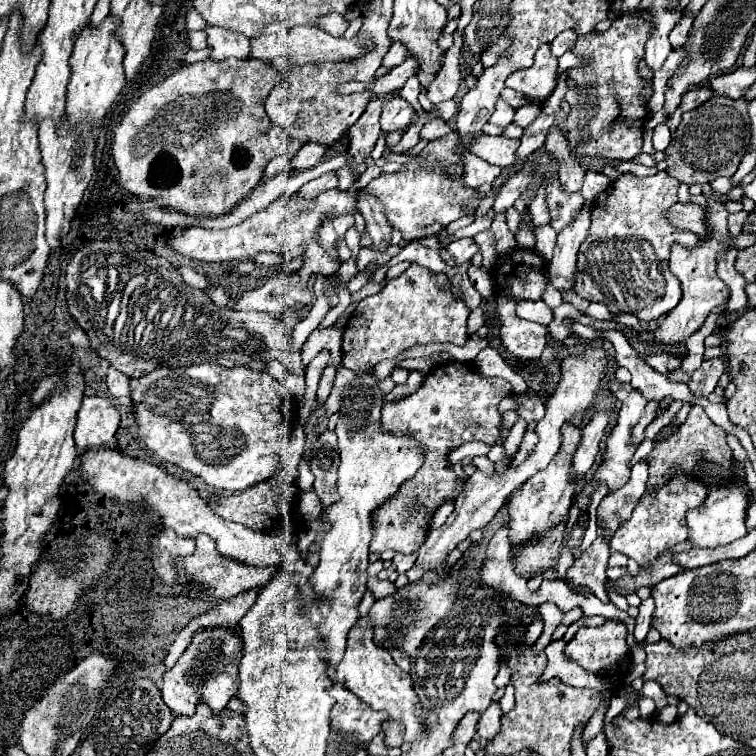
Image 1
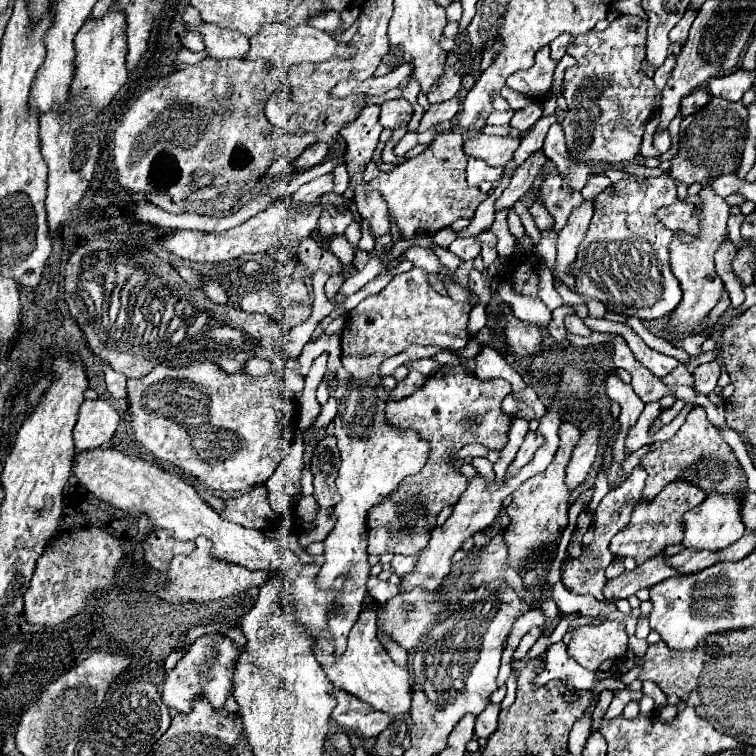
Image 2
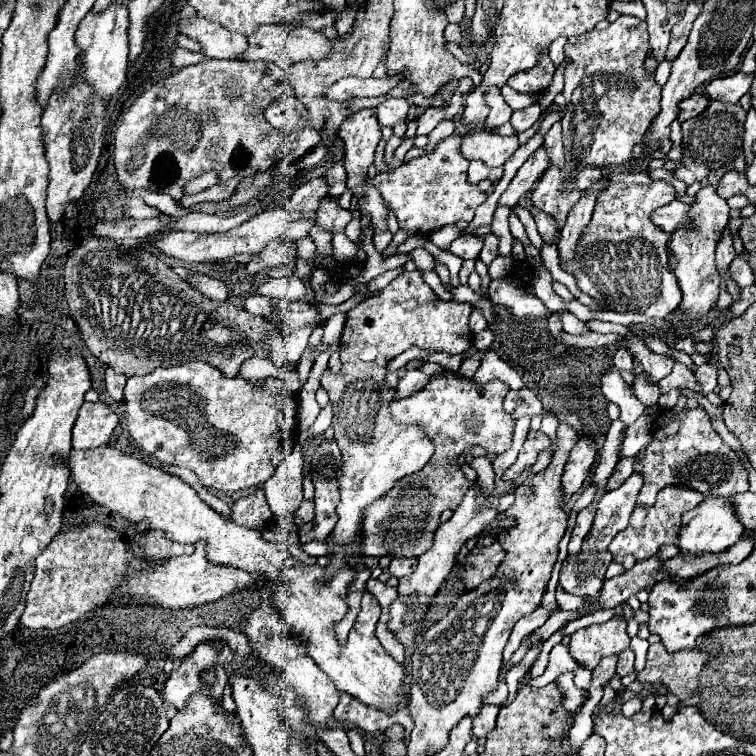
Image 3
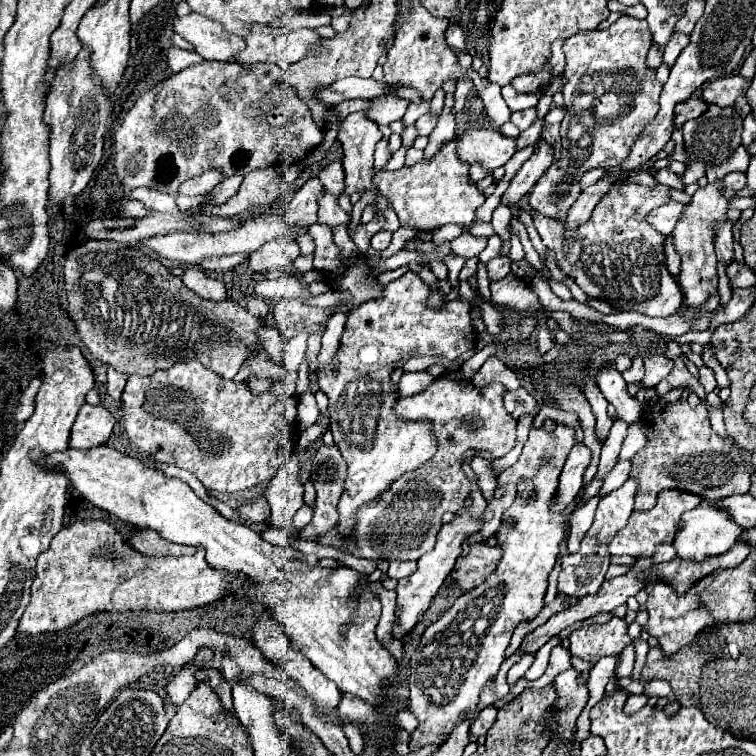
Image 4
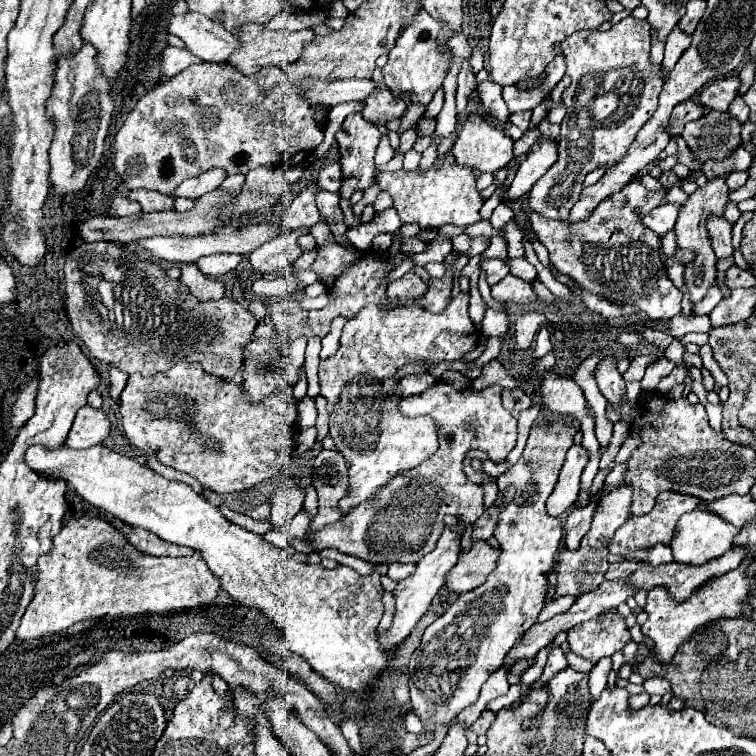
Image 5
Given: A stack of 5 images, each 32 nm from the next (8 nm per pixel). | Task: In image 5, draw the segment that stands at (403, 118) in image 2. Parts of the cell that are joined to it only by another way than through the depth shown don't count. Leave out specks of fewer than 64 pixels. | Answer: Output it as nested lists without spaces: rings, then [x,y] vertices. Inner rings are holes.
[[[380,88],[378,92],[374,92],[374,96],[368,96],[364,100],[364,110],[362,116],[374,124],[388,124],[390,120],[402,118],[402,114],[406,112],[406,102],[396,100],[392,96],[392,92],[388,92],[388,88]]]

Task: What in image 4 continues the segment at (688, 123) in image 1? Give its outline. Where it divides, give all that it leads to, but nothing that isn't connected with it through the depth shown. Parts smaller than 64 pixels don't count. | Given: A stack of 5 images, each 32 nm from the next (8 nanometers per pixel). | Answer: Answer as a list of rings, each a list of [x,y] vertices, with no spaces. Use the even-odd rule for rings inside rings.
[[[708,106],[708,110],[696,118],[696,120],[688,120],[688,124],[682,126],[684,130],[684,146],[686,146],[686,154],[690,156],[686,162],[686,170],[680,176],[680,180],[684,184],[694,184],[700,178],[706,176],[706,168],[708,166],[718,166],[722,162],[726,162],[734,150],[740,146],[740,134],[742,134],[742,116],[738,114],[738,110],[734,106],[728,108],[720,108],[720,106]]]

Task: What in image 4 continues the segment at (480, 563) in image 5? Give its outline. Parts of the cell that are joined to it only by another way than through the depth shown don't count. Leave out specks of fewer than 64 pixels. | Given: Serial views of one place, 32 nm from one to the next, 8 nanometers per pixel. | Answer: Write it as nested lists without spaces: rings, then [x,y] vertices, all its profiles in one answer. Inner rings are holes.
[[[482,542],[474,544],[466,556],[458,558],[452,572],[454,584],[464,592],[476,588],[496,570],[500,556],[500,546],[484,546]]]

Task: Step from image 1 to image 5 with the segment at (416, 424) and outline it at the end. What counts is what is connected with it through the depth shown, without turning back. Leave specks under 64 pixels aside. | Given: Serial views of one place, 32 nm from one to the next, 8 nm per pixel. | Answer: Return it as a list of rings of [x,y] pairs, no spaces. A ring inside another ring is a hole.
[[[438,380],[420,396],[402,398],[400,412],[408,418],[432,416],[432,420],[436,420],[440,440],[436,454],[412,468],[412,472],[404,472],[394,482],[390,481],[374,498],[356,506],[344,522],[330,524],[308,538],[316,550],[336,548],[338,552],[352,554],[372,564],[418,562],[424,554],[434,550],[444,530],[446,514],[460,516],[460,520],[466,522],[476,522],[484,514],[484,492],[478,484],[468,482],[462,462],[466,452],[474,448],[488,452],[492,462],[504,460],[514,448],[516,420],[502,406],[502,386],[484,390],[468,386],[456,390],[454,384]]]

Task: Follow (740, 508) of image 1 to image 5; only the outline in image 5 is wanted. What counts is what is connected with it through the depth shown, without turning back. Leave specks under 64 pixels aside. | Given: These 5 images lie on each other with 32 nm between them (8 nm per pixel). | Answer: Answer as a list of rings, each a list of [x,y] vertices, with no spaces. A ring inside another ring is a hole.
[[[702,502],[696,510],[686,512],[678,520],[674,538],[670,542],[676,562],[704,564],[704,562],[708,562],[712,558],[718,558],[718,556],[722,556],[724,552],[728,552],[732,548],[732,540],[736,538],[736,532],[740,532],[740,528],[728,524],[726,520],[720,520],[720,516],[716,516],[716,512],[708,512],[708,508],[704,508],[704,504],[706,502]]]

